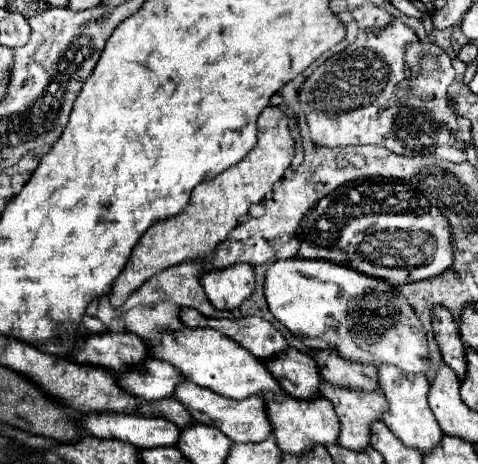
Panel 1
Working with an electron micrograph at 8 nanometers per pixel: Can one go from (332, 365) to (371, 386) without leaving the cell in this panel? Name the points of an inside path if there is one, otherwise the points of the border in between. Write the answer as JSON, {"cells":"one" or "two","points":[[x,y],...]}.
{"cells":"one","points":[[352,373]]}

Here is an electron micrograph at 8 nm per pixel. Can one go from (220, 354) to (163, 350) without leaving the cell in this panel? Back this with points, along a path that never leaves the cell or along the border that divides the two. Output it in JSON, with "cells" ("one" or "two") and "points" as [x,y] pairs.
{"cells":"one","points":[[215,360]]}

